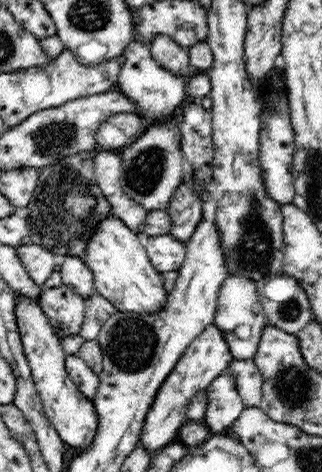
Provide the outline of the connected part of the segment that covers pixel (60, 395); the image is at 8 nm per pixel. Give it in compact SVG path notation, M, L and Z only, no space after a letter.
M16 295L16 319L23 350L32 370L35 388L49 422L67 447L75 448L78 451L89 448L90 442L93 442L94 434L97 432L97 411L93 401L83 396L68 375L65 364L66 354L61 339L57 336L53 326L49 324L49 319L39 302L33 301L25 295Z

